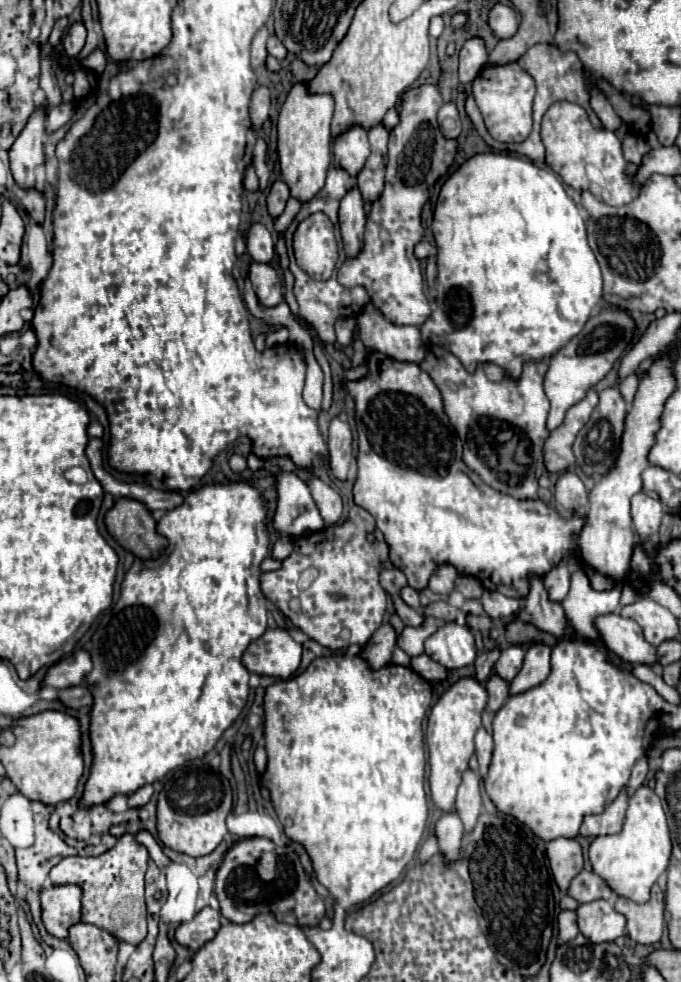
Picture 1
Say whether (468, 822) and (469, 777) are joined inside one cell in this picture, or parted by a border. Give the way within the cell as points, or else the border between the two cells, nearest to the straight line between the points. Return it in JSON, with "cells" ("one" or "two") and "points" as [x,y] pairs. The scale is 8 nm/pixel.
{"cells":"one","points":[[474,800]]}

